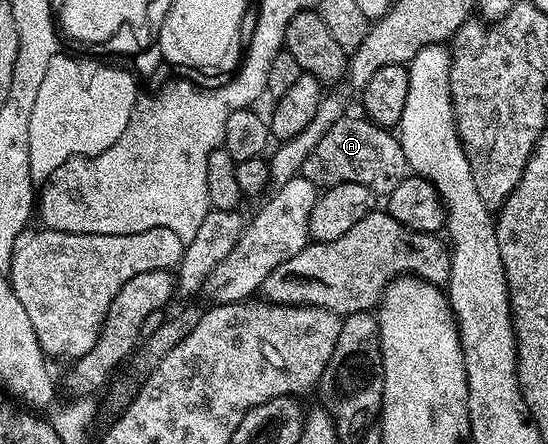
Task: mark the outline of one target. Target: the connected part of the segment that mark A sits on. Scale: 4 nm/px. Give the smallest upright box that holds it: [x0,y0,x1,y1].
[301,115,409,195]

